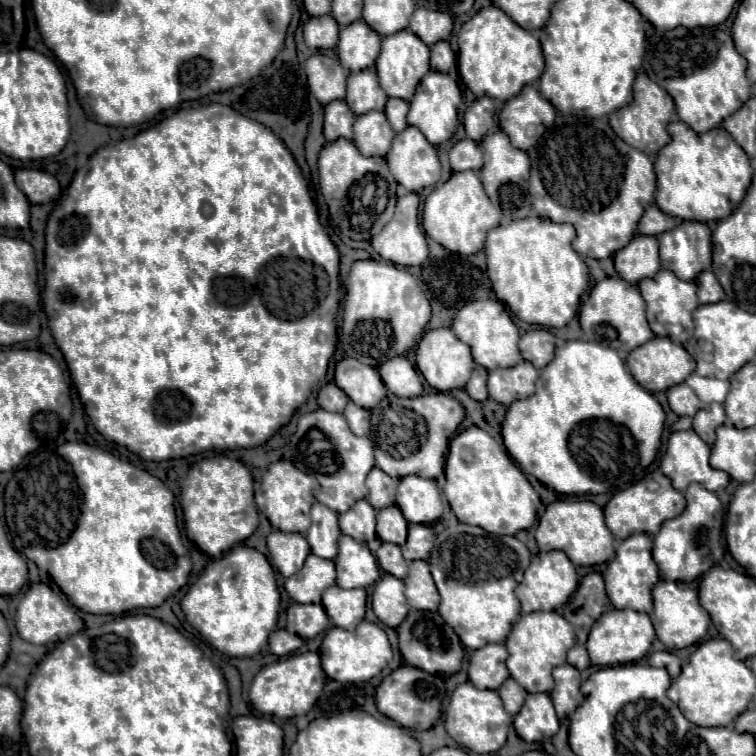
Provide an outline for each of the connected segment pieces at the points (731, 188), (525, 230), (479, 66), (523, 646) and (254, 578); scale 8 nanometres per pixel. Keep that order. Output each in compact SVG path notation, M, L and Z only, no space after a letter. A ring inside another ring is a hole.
M682 121L668 125L670 143L664 145L654 161L658 175L656 205L670 217L684 221L718 221L728 217L744 199L746 189L752 181L752 167L748 155L730 135L722 129L712 129L706 135L696 135ZM716 143L726 143L718 147Z
M528 217L506 221L488 231L486 257L488 279L504 305L524 323L540 327L564 327L576 315L580 297L590 285L590 271L582 257L572 249L576 231L568 223Z
M490 5L480 9L466 21L458 33L458 71L466 87L476 97L508 101L522 91L524 85L536 83L544 71L544 55L540 41L512 23L504 11Z
M538 611L520 615L506 639L506 649L510 653L506 665L510 669L512 679L516 679L516 683L520 683L528 693L550 693L554 687L552 669L566 663L566 651L574 643L574 627L560 613Z
M236 545L224 559L210 561L204 567L200 579L188 589L188 593L180 601L186 621L220 653L224 653L228 657L238 657L238 659L256 655L268 643L268 635L276 629L278 605L280 605L280 593L278 593L274 573L272 573L268 559L262 553L258 553L256 549L246 547L246 545Z

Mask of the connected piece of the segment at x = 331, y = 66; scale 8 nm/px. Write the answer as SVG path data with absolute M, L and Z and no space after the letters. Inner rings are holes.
M316 53L316 55L308 57L304 69L306 69L310 93L322 105L328 105L336 99L344 99L348 71L344 71L344 67L340 65L338 59L330 59L326 55Z

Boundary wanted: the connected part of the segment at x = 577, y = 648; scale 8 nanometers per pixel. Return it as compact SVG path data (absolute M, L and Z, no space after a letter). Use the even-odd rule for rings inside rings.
M574 645L570 651L568 651L568 663L572 665L572 667L576 667L578 671L582 671L582 669L586 669L588 665L590 665L590 661L588 661L588 651L586 651L586 647L582 647L582 645Z

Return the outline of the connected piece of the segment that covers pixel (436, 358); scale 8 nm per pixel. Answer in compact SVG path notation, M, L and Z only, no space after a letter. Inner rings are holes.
M434 329L434 331L426 331L422 341L418 343L416 365L432 389L452 391L466 387L470 373L474 369L474 359L470 355L470 347L462 343L450 329Z

